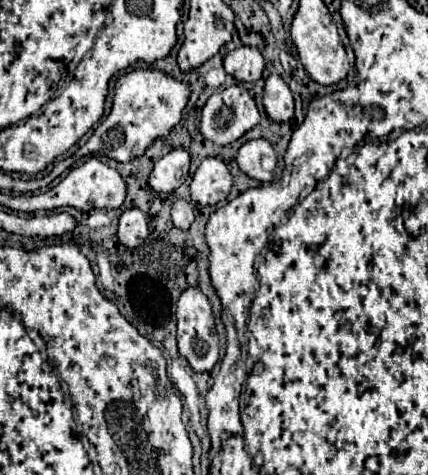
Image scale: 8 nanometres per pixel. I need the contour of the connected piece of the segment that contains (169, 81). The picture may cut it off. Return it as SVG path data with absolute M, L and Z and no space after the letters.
M134 69L134 71L118 77L118 81L114 85L112 111L106 117L106 121L102 121L98 125L98 129L94 129L94 133L86 141L86 145L80 147L72 157L56 161L54 169L46 177L28 179L28 181L18 179L18 193L28 193L28 191L38 191L38 189L48 187L60 173L64 173L68 167L72 167L72 163L76 159L80 159L88 153L100 153L100 155L120 161L120 163L140 157L156 137L168 135L168 131L182 119L182 111L184 111L188 99L190 99L190 85L186 81L174 79L170 73L160 71L160 69Z

